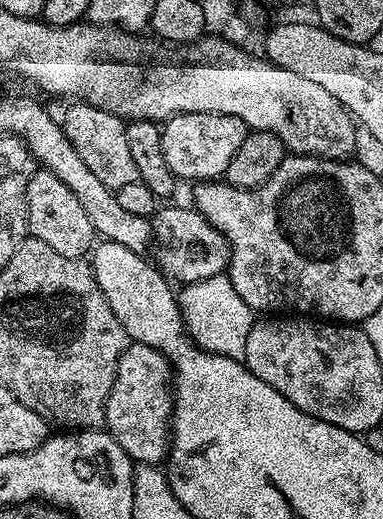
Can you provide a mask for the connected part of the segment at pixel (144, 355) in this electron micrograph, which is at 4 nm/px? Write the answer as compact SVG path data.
M129 342L122 357L118 357L114 385L110 385L110 397L106 397L104 427L122 445L133 464L160 465L168 457L171 425L172 389L167 357L150 349L150 345Z

